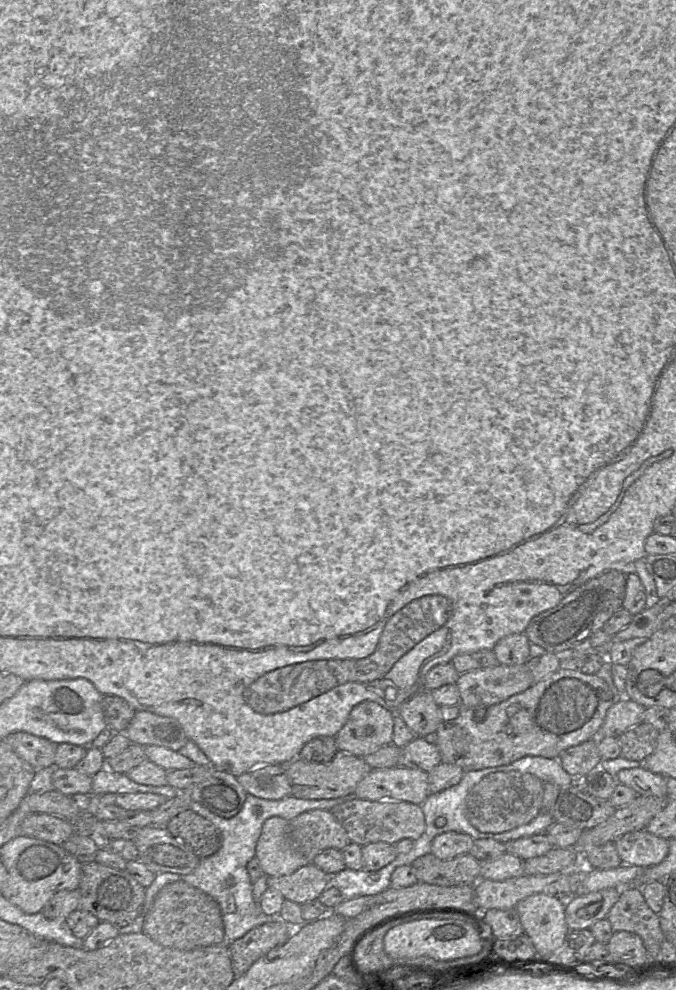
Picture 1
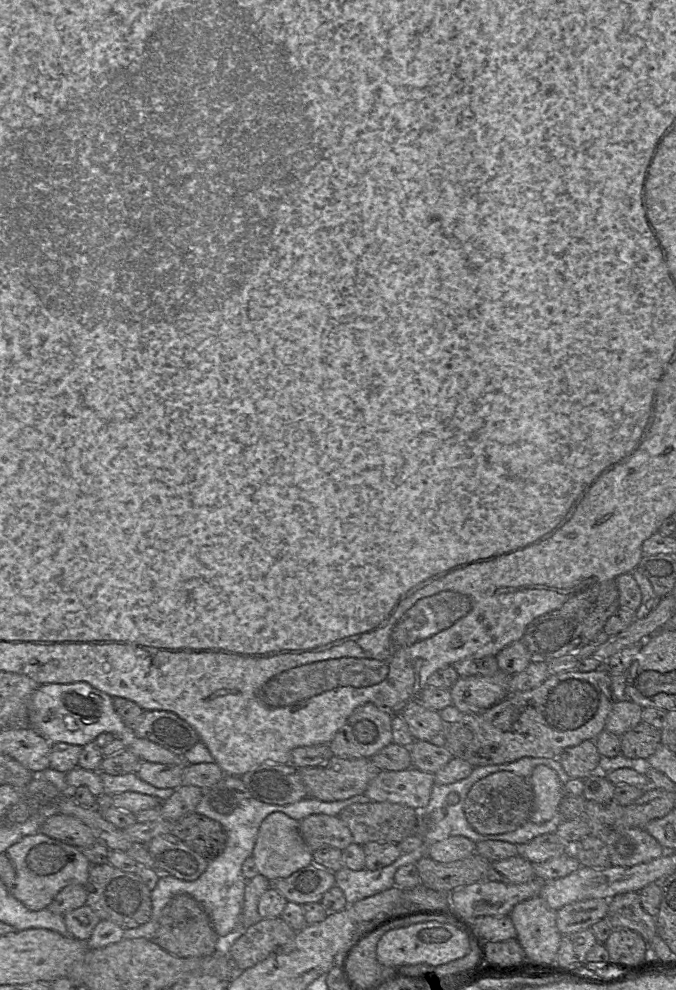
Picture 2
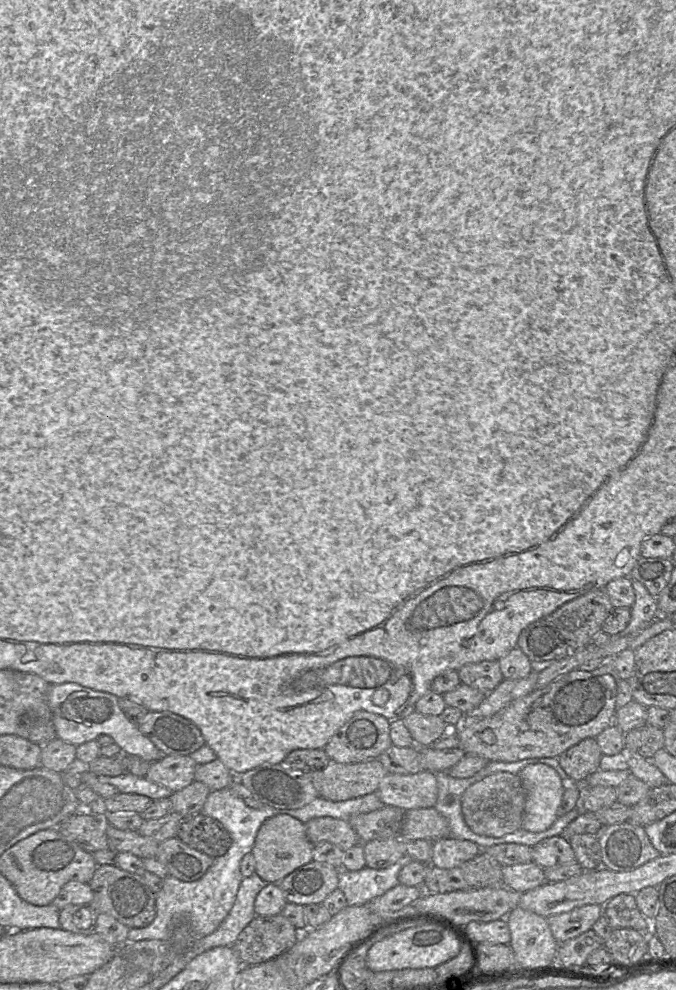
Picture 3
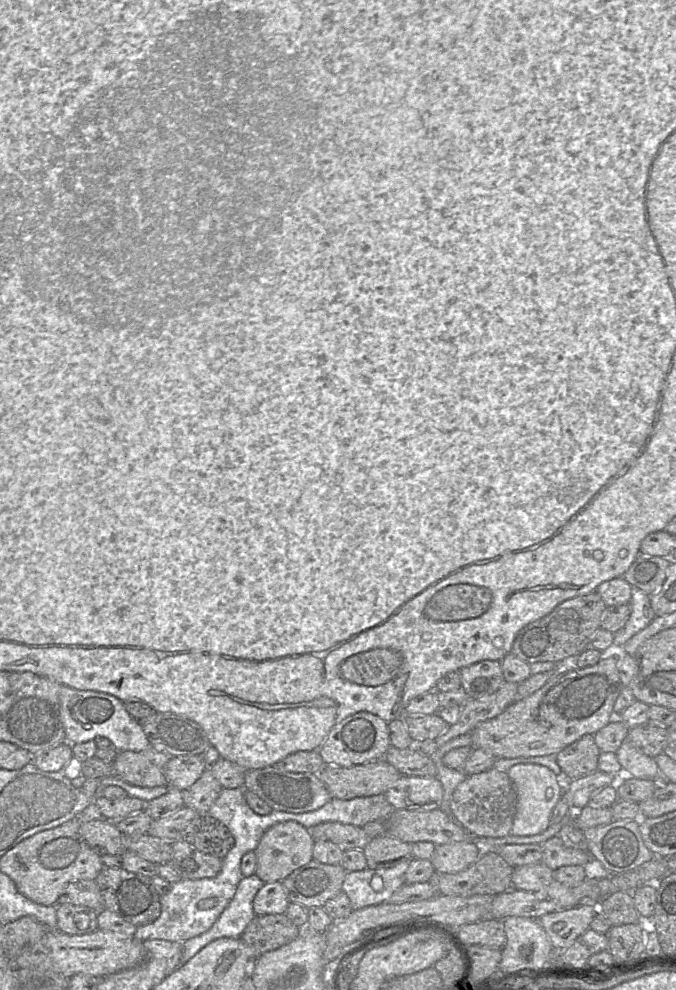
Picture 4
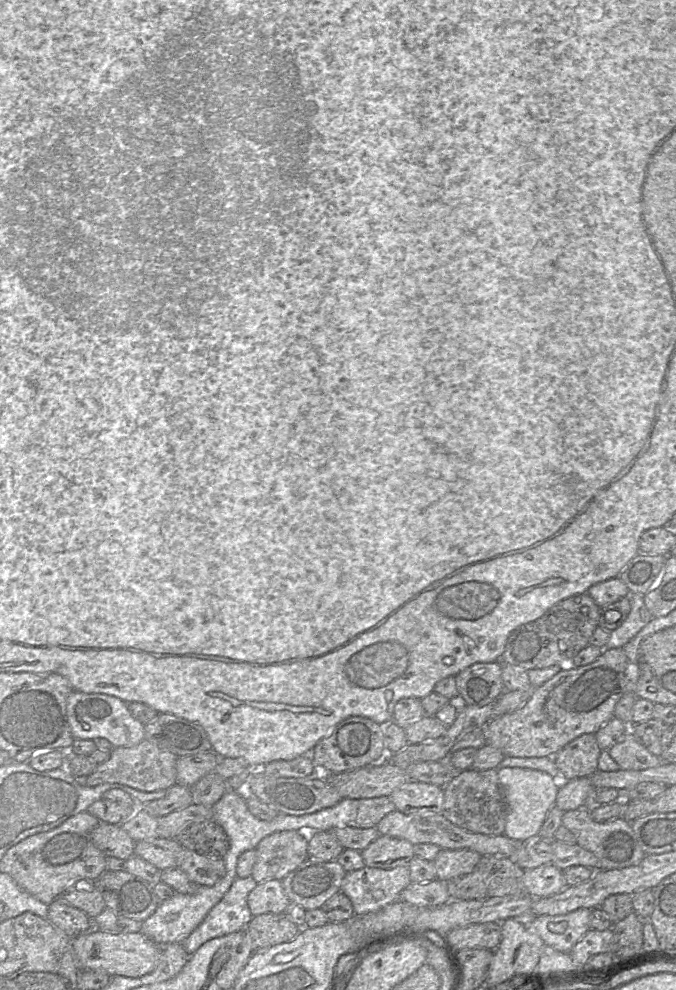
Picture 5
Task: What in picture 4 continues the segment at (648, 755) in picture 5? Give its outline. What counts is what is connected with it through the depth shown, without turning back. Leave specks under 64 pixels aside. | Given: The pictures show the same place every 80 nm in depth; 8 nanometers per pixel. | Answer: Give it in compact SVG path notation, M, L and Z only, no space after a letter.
M625 740L615 754L624 776L660 780L660 770L654 758L638 750L629 741Z

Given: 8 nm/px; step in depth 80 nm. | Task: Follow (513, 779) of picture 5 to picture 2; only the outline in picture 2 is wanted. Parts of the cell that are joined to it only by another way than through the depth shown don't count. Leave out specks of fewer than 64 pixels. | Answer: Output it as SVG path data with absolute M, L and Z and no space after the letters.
M537 765L530 776L534 791L532 812L529 821L541 824L558 813L563 796L563 784L557 773L546 765Z

